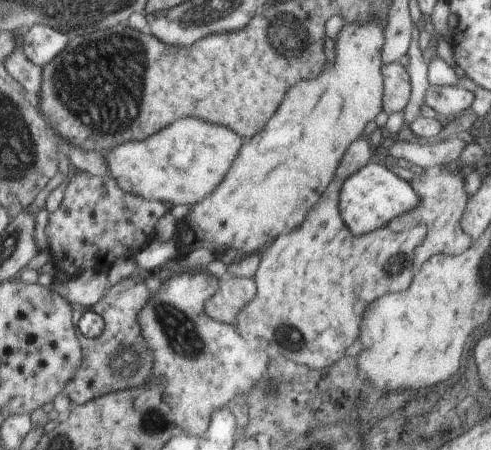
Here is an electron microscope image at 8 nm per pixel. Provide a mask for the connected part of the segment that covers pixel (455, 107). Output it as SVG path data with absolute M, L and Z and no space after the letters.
M461 85L428 86L424 96L424 105L436 110L439 118L446 121L466 111L472 105L474 94Z

